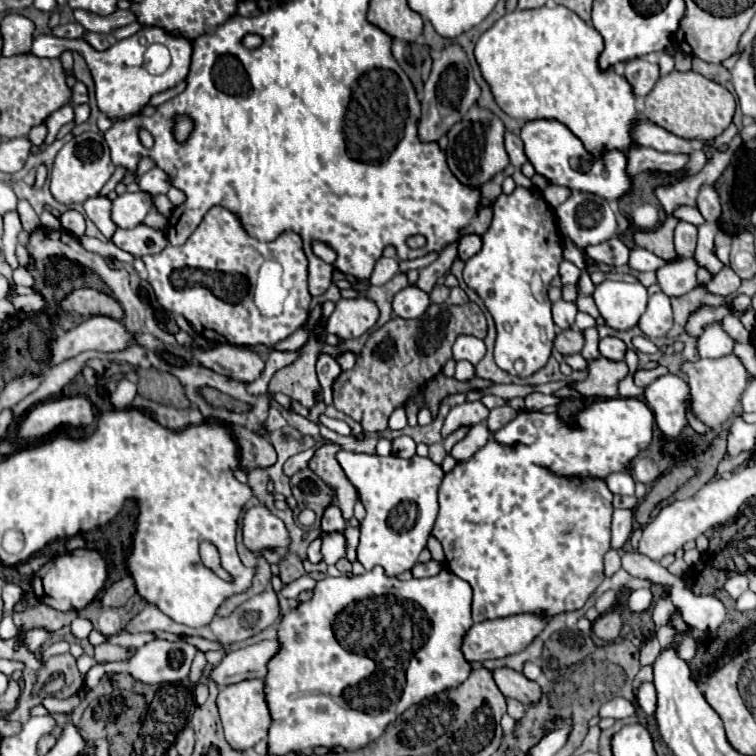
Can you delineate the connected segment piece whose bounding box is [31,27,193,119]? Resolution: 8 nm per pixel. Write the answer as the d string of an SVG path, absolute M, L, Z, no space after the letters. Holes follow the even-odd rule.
M145 27L141 29L139 33L127 37L127 39L121 39L117 43L113 43L107 51L95 51L85 39L59 39L55 35L37 35L37 39L33 39L33 47L31 47L31 53L35 57L49 57L49 59L55 59L55 57L61 57L61 53L67 49L67 51L77 51L85 57L87 65L89 65L90 72L95 82L95 91L97 91L97 105L99 109L111 117L111 119L123 119L123 117L129 117L129 115L135 115L139 113L147 101L151 99L151 95L155 93L161 93L173 85L177 85L179 81L183 81L189 73L189 65L191 65L191 53L193 53L193 41L183 37L183 35L175 35L175 33L169 33L165 29L157 29L159 35L155 35L151 31L151 27ZM143 35L155 35L151 37L151 43L163 43L169 51L171 51L171 67L163 73L163 75L151 75L143 63L143 53L147 49L147 45L141 45L139 39Z

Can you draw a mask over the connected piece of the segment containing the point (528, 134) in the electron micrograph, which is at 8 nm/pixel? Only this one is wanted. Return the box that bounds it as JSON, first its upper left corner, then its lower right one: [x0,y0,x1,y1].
[521,121,633,201]

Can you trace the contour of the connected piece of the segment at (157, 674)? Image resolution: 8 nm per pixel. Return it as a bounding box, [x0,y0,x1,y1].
[125,639,199,685]

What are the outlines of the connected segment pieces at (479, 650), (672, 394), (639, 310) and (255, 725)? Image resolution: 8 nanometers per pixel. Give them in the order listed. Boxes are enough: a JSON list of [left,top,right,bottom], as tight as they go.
[[461,613,547,663],[643,373,691,439],[595,281,647,331],[217,679,273,753]]

